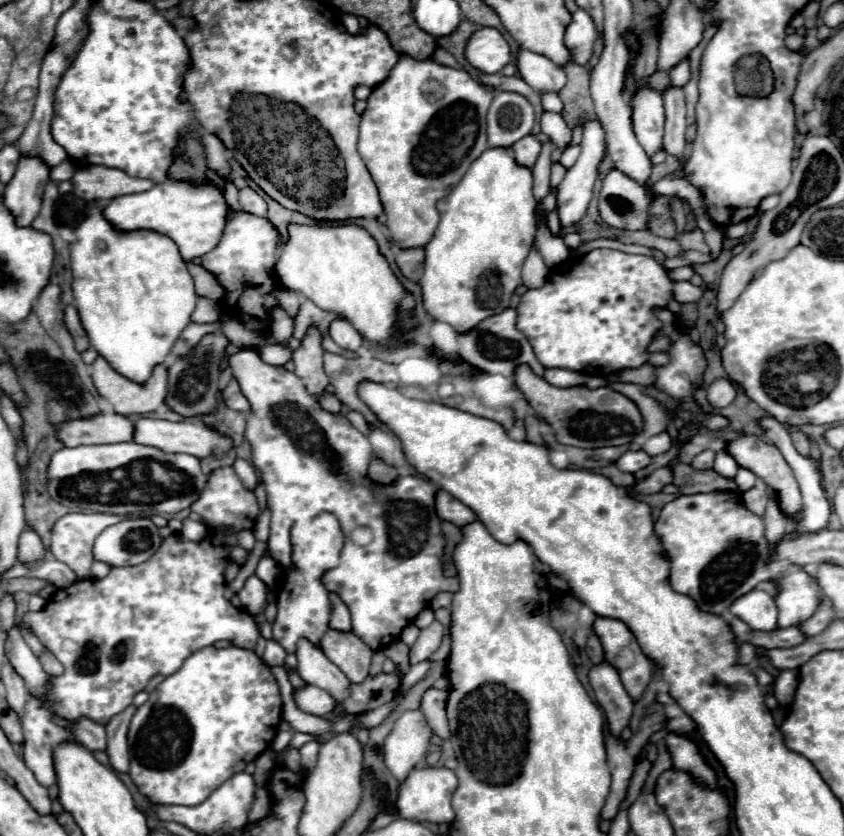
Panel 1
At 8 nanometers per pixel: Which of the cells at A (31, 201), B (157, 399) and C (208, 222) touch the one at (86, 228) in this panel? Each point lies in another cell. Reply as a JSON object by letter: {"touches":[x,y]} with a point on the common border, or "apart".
{"A":"apart","B":{"touches":[126,377]},"C":{"touches":[143,229]}}

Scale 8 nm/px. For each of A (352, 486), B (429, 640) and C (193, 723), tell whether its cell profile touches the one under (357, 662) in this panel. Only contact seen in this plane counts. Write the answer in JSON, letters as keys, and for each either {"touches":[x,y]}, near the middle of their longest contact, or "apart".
{"A":{"touches":[363,641]},"B":"apart","C":"apart"}

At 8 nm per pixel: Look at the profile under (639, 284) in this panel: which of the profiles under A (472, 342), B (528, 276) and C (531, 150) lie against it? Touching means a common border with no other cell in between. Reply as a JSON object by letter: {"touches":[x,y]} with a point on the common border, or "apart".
{"A":{"touches":[528,340]},"B":{"touches":[543,284]},"C":"apart"}

